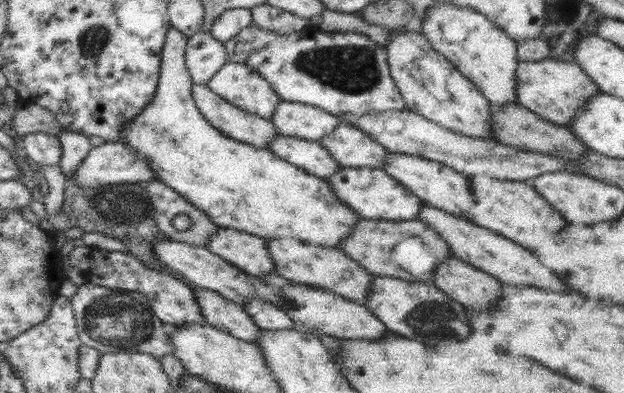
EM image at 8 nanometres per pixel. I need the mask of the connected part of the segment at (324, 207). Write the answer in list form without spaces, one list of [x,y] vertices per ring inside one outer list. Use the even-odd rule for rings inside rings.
[[[175,27],[169,29],[166,46],[164,47],[164,52],[162,55],[162,78],[160,79],[160,84],[155,94],[155,99],[152,104],[139,116],[139,118],[134,119],[129,122],[123,132],[121,132],[121,140],[127,145],[131,145],[143,159],[149,159],[152,162],[151,167],[158,173],[158,181],[165,182],[168,186],[179,191],[183,197],[187,197],[187,200],[191,201],[193,205],[203,209],[211,220],[219,224],[219,226],[241,230],[243,232],[251,233],[254,235],[259,235],[261,238],[297,238],[301,242],[307,242],[309,244],[315,244],[317,246],[331,246],[331,248],[339,248],[347,238],[349,234],[355,230],[355,226],[361,222],[364,218],[361,214],[357,213],[351,205],[347,205],[345,201],[339,199],[337,191],[335,191],[334,186],[327,179],[320,178],[310,174],[303,169],[303,167],[295,165],[295,163],[287,162],[287,159],[279,158],[277,153],[274,153],[271,149],[265,148],[255,148],[251,144],[241,142],[231,138],[230,135],[226,135],[223,131],[220,131],[213,123],[206,120],[206,116],[202,114],[199,110],[198,104],[196,104],[195,98],[193,97],[193,87],[194,79],[191,77],[189,68],[187,67],[187,48],[190,40],[187,35],[183,32],[177,30]]]

